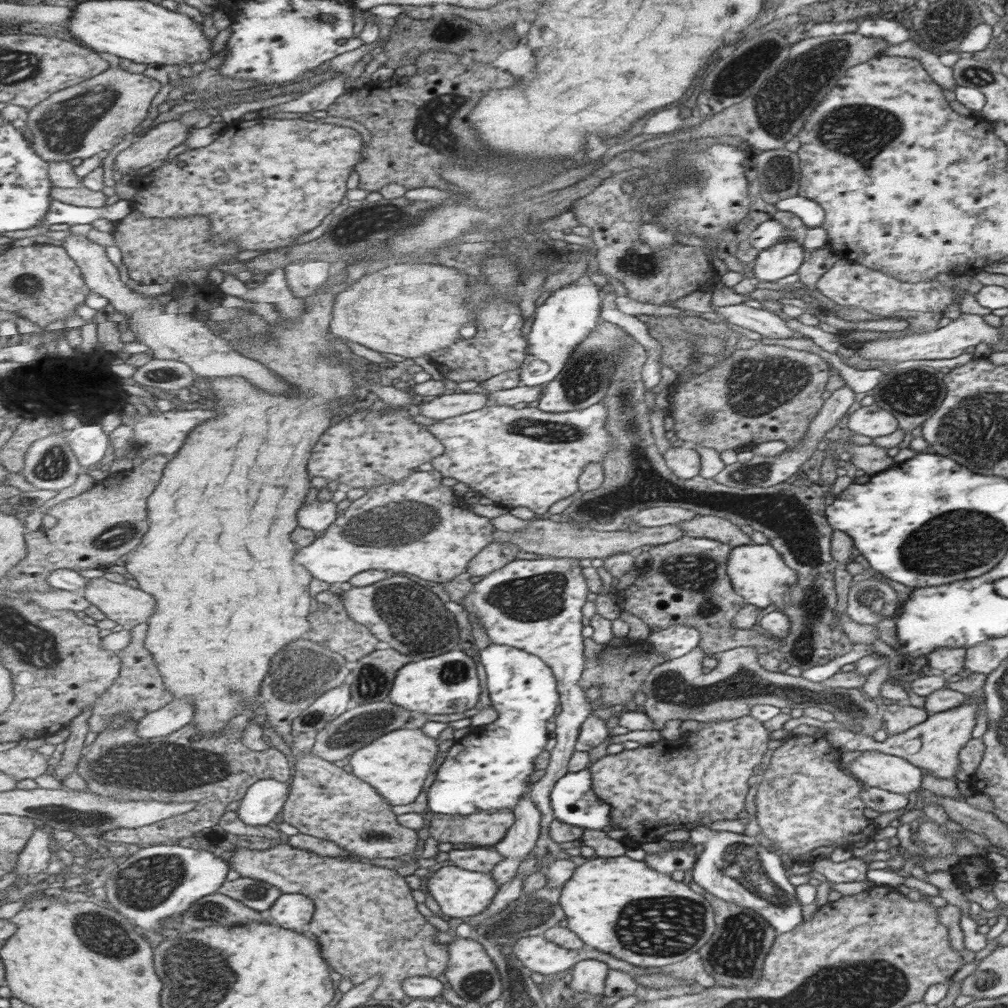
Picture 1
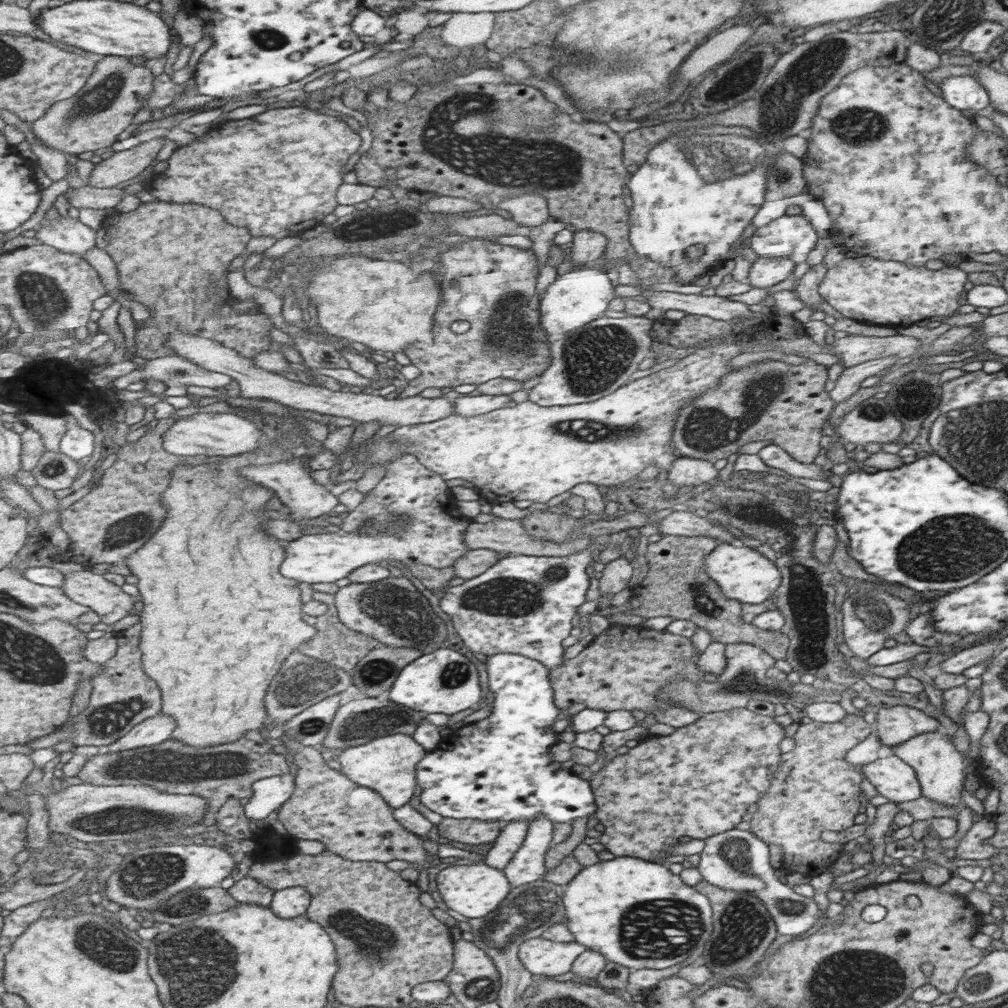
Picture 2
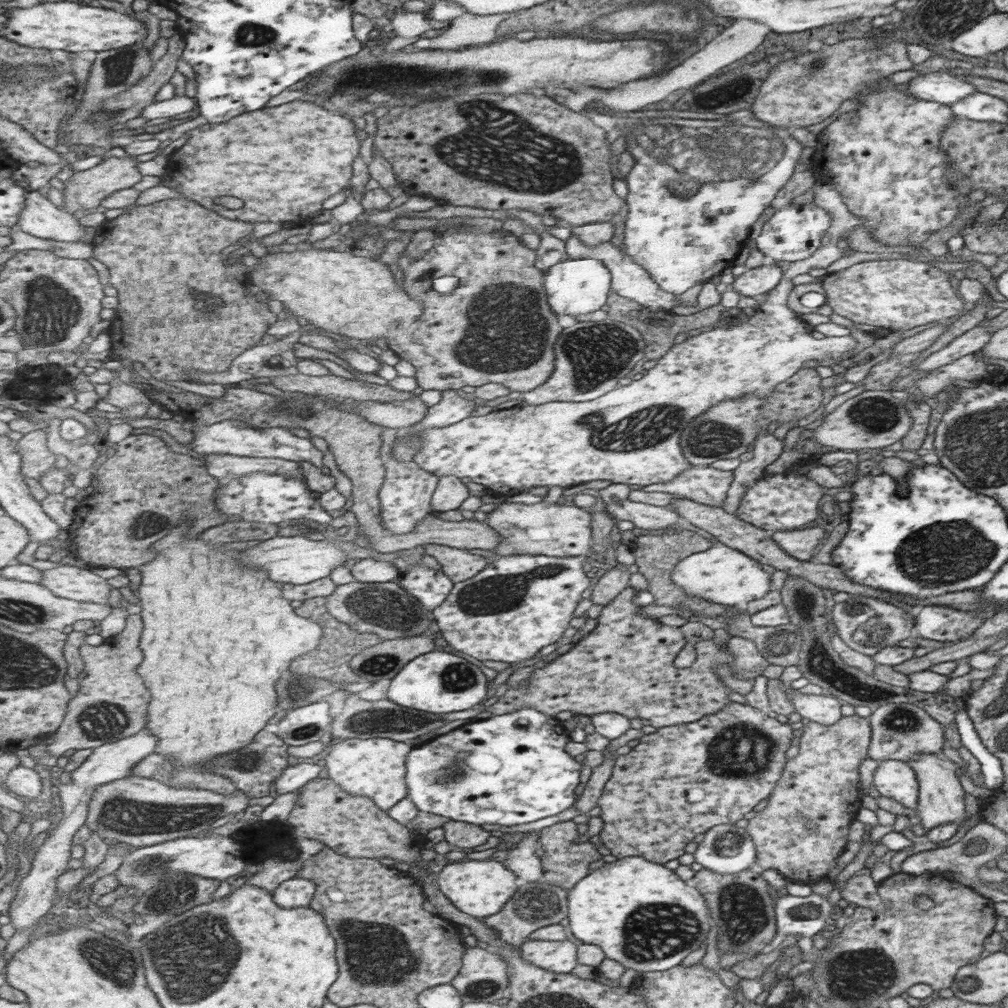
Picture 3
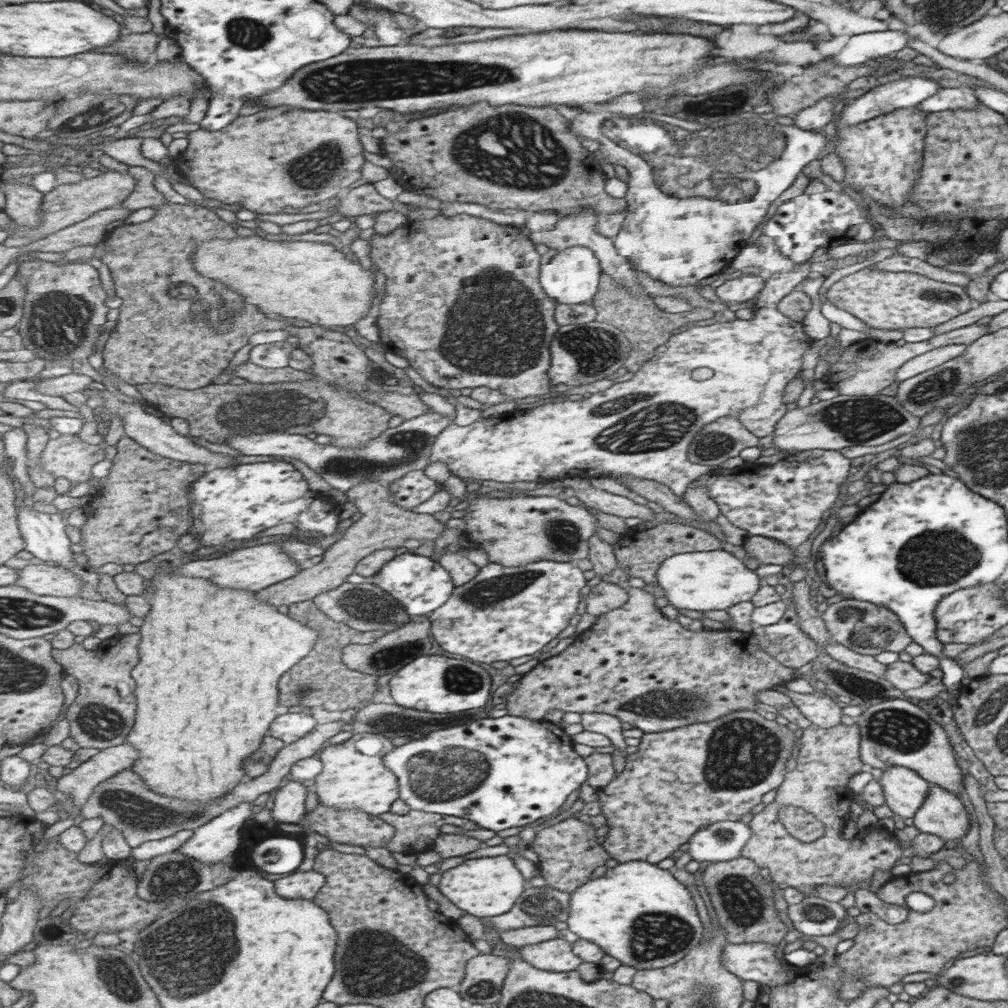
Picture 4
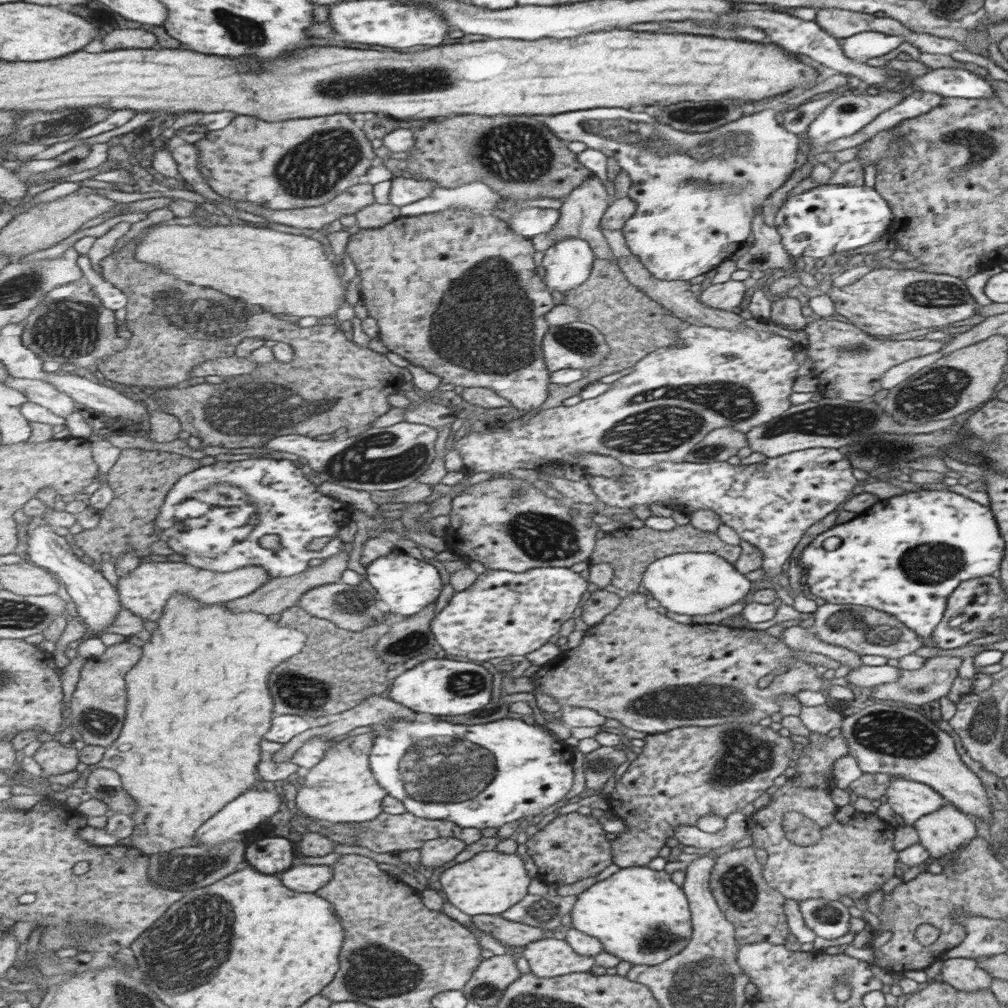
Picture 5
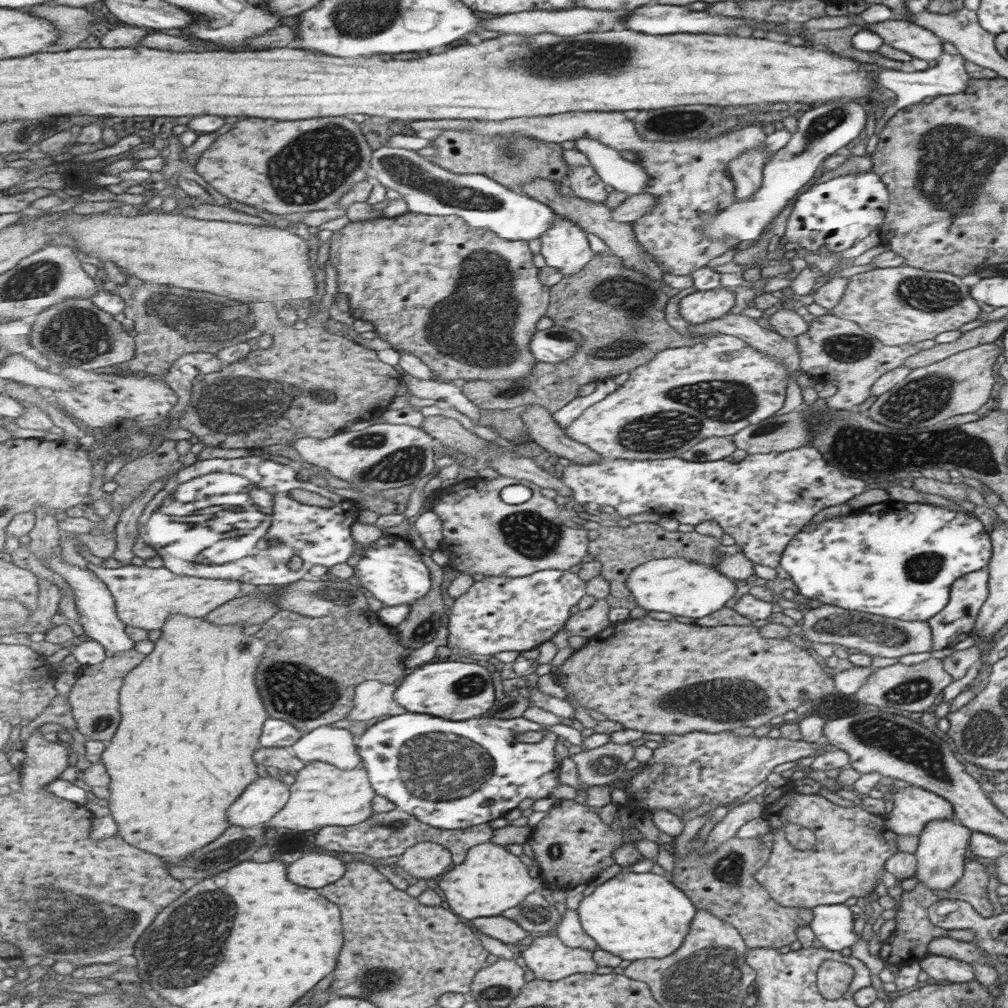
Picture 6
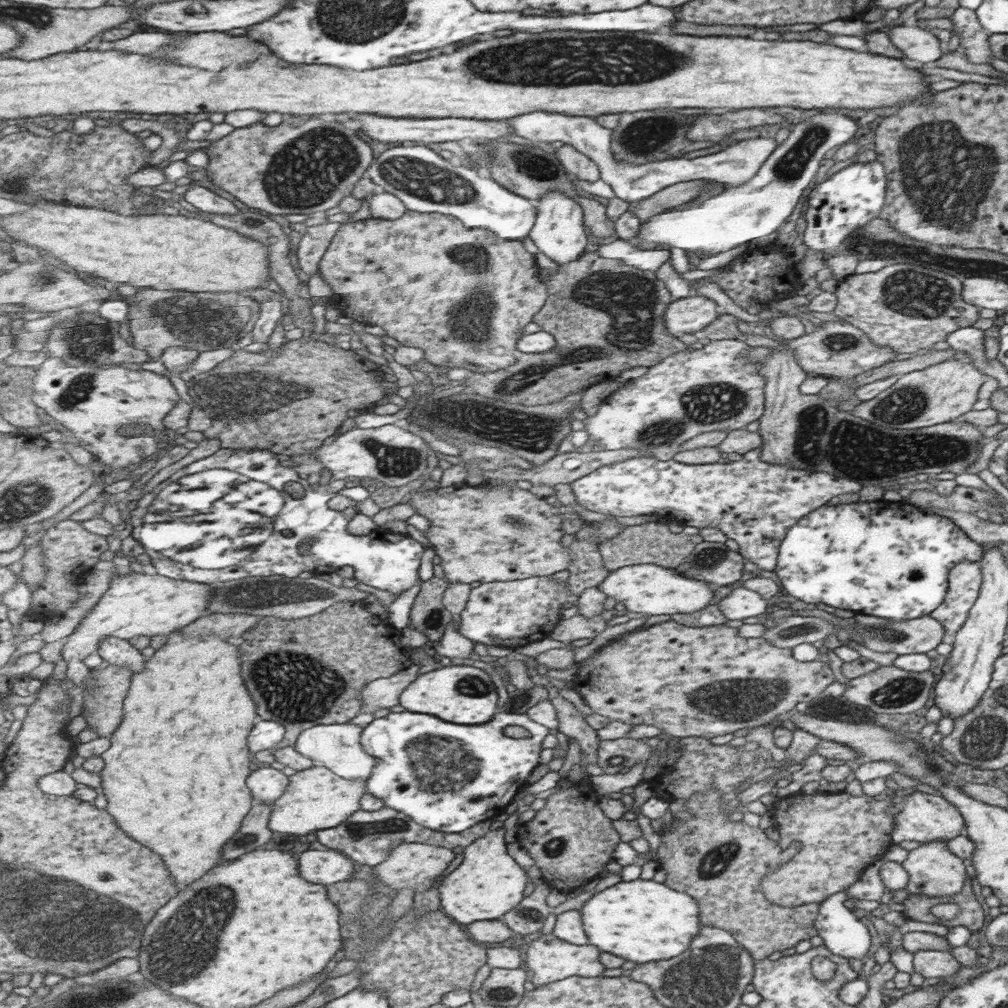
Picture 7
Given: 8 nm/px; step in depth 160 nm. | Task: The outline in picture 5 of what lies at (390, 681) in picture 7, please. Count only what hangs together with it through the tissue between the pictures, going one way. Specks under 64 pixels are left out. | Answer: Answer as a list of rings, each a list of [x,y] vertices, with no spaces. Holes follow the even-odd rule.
[[[371,695],[355,708],[344,710],[337,721],[309,728],[295,736],[293,740],[286,742],[284,747],[274,754],[274,759],[279,763],[293,758],[305,746],[306,742],[318,736],[335,738],[351,732],[353,728],[361,728],[361,726],[380,727],[385,724],[385,720],[389,720],[393,716],[415,720],[413,718],[415,712],[412,708],[399,704],[390,697],[387,699],[381,698],[379,695]]]

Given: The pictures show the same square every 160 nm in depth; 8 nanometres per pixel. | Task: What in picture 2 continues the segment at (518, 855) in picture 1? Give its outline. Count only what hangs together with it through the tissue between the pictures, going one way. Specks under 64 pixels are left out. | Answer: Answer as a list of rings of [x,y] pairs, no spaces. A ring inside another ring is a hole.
[[[513,821],[502,825],[500,834],[492,842],[483,858],[483,862],[493,868],[501,869],[514,857],[520,849],[527,832],[527,821]]]

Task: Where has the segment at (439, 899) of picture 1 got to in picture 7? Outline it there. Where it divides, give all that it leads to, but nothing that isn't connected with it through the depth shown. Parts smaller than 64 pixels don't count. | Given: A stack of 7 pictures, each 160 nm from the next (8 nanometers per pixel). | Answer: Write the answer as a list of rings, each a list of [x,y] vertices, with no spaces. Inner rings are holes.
[[[503,827],[490,829],[487,834],[473,841],[459,859],[463,864],[457,862],[457,866],[450,869],[437,885],[442,909],[461,926],[483,920],[499,920],[517,907],[523,898],[527,878],[515,860],[505,852],[503,832]]]

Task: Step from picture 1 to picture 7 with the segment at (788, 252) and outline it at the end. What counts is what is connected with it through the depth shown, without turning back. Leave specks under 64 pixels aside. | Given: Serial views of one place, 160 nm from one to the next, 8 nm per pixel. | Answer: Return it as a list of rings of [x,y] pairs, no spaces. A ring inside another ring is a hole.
[[[690,294],[670,302],[662,319],[665,320],[667,332],[676,338],[679,334],[698,335],[719,313],[719,307],[710,298]]]

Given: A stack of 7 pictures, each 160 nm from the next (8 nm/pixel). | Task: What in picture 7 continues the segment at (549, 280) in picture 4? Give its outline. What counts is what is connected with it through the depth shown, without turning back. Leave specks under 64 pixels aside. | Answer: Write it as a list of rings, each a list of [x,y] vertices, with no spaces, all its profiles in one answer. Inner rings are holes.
[[[558,189],[546,192],[534,205],[536,217],[528,236],[538,248],[538,252],[542,252],[559,265],[572,263],[575,258],[579,258],[583,254],[587,236],[583,232],[583,210],[577,202]]]

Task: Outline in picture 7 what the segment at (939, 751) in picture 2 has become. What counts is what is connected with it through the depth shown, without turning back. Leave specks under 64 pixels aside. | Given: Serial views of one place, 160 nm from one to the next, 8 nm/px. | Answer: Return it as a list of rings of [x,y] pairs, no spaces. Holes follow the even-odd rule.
[[[943,839],[922,842],[920,846],[907,853],[901,866],[907,871],[908,881],[905,890],[911,896],[923,895],[927,898],[937,898],[937,896],[957,895],[965,880],[963,860],[947,848],[947,843]]]

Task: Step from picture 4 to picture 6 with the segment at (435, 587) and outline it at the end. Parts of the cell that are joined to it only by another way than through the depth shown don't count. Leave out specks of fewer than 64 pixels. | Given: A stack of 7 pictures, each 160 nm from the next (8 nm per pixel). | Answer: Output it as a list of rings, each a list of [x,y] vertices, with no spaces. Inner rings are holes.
[[[403,539],[392,540],[389,544],[373,545],[364,557],[352,567],[353,575],[357,577],[363,590],[374,596],[384,606],[399,606],[400,604],[415,604],[430,593],[433,586],[431,572],[421,558],[421,550],[413,547]]]

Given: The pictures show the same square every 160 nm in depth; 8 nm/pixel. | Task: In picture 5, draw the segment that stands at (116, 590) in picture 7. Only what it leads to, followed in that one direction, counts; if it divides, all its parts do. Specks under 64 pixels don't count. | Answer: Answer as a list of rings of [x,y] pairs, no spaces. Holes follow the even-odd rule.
[[[153,561],[139,564],[128,577],[119,577],[117,588],[123,607],[142,619],[158,622],[168,600],[175,594],[185,593],[203,604],[229,603],[229,600],[252,595],[270,579],[269,571],[257,565],[238,568],[231,572],[213,572],[191,566],[188,562]]]

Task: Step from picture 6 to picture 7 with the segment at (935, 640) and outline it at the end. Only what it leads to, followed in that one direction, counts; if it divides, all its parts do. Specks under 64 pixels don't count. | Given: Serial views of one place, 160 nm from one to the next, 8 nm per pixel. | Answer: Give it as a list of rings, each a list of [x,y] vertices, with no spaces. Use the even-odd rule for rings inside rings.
[[[967,561],[958,562],[955,567],[948,572],[948,587],[944,594],[941,604],[934,608],[928,615],[941,624],[945,634],[944,640],[950,640],[950,637],[961,628],[968,615],[968,610],[977,598],[981,584],[980,565],[970,565]]]

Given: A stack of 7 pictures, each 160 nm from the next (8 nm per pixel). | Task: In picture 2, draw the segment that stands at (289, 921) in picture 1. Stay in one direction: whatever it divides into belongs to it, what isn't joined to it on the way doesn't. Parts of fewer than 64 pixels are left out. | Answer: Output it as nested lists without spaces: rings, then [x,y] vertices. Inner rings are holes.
[[[297,886],[277,891],[271,908],[281,919],[293,919],[307,916],[311,904],[309,890]]]

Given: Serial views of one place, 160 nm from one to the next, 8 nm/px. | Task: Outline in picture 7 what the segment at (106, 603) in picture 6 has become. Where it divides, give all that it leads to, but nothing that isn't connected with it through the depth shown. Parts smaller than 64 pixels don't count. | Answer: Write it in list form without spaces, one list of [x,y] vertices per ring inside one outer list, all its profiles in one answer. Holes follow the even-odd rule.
[[[108,636],[100,644],[99,654],[111,665],[129,667],[134,674],[145,670],[146,657],[131,641]]]

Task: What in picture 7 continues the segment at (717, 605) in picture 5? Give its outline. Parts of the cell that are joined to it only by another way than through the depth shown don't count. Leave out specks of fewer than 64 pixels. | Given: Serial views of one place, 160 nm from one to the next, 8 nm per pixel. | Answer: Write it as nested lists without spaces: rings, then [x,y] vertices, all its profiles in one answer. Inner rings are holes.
[[[656,564],[627,565],[609,571],[606,577],[597,584],[597,588],[603,591],[607,598],[612,598],[612,602],[616,603],[614,607],[625,608],[631,612],[639,612],[642,615],[647,614],[647,616],[653,616],[653,614],[691,614],[705,608],[713,600],[713,590],[711,590],[708,582],[684,577],[673,569],[663,568],[661,565]]]

